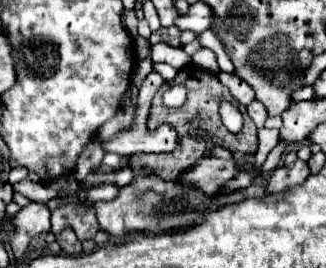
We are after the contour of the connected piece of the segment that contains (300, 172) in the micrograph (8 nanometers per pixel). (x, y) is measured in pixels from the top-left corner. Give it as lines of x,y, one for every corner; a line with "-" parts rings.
296,159
292,165
280,165
278,169
274,169
274,173
270,177
268,191
270,193
280,193
290,185
302,183
308,175
310,175
310,167
308,167
306,161

